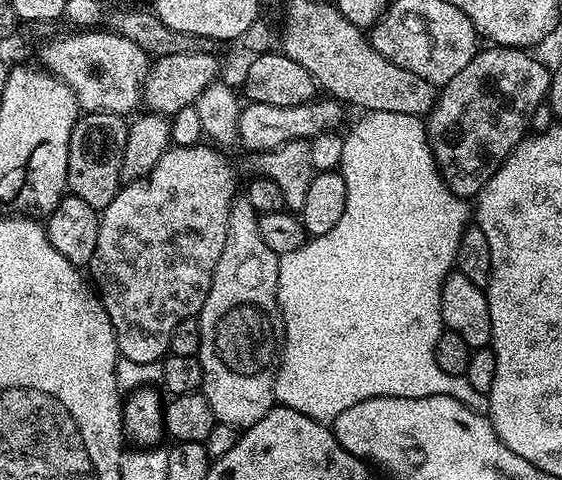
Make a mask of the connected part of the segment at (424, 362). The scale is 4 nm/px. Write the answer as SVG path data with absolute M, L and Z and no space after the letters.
M374 111L365 113L364 118L360 118L353 124L344 134L344 143L342 144L342 160L338 167L340 173L346 180L346 212L342 212L338 224L334 224L334 228L330 228L330 232L318 234L309 237L303 246L299 246L294 252L286 252L280 255L280 263L278 264L278 304L280 305L280 314L284 317L284 341L282 343L282 361L276 371L276 383L274 384L274 392L276 393L276 402L281 406L289 406L298 412L302 412L306 416L310 416L315 422L331 424L336 421L338 416L342 416L342 412L346 412L346 408L350 408L354 404L358 404L367 398L377 398L378 396L406 396L413 398L414 396L450 396L454 400L458 400L462 404L466 404L474 412L484 414L488 409L488 396L482 392L478 392L478 388L472 387L471 384L462 376L450 376L450 372L442 372L442 368L438 368L438 360L434 360L434 344L438 344L438 336L440 331L445 329L442 320L442 312L440 311L440 293L442 292L442 284L453 273L456 265L456 253L458 252L458 244L464 238L464 232L470 225L470 206L463 198L459 198L454 191L444 182L444 177L440 175L440 169L436 167L436 161L432 155L432 149L428 143L428 131L425 123L419 117L407 115L403 112Z

